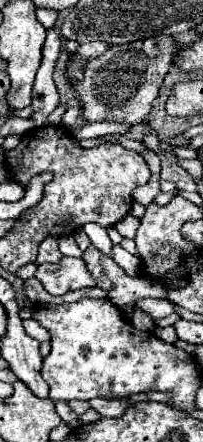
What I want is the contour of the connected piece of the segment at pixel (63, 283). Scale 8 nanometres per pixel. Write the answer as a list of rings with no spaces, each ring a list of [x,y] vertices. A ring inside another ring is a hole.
[[[61,258],[59,264],[41,264],[35,270],[35,278],[53,296],[61,296],[71,290],[95,286],[95,280],[91,278],[81,258]]]

